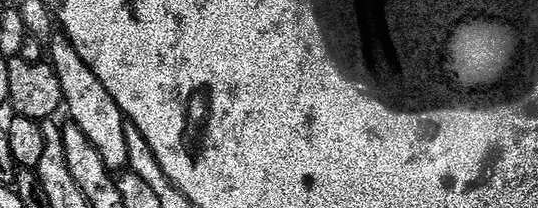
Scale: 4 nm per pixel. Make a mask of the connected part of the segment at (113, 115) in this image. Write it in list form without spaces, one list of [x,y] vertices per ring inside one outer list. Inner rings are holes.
[[[55,30],[53,32],[47,52],[51,54],[49,56],[50,65],[59,76],[67,110],[69,106],[70,119],[89,138],[91,144],[95,146],[97,154],[101,156],[104,166],[110,172],[126,169],[130,163],[128,134],[125,130],[127,120],[115,103],[114,97],[107,91],[107,88],[104,88],[103,82],[91,72],[91,68],[87,67],[82,57],[75,52],[74,46],[64,31]]]

